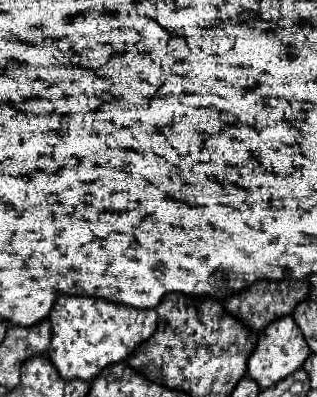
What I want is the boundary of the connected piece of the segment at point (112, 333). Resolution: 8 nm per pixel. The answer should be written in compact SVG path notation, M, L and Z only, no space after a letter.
M60 295L50 311L50 323L52 343L48 357L62 379L92 381L104 367L132 355L132 351L156 331L156 310L134 309L94 297Z

